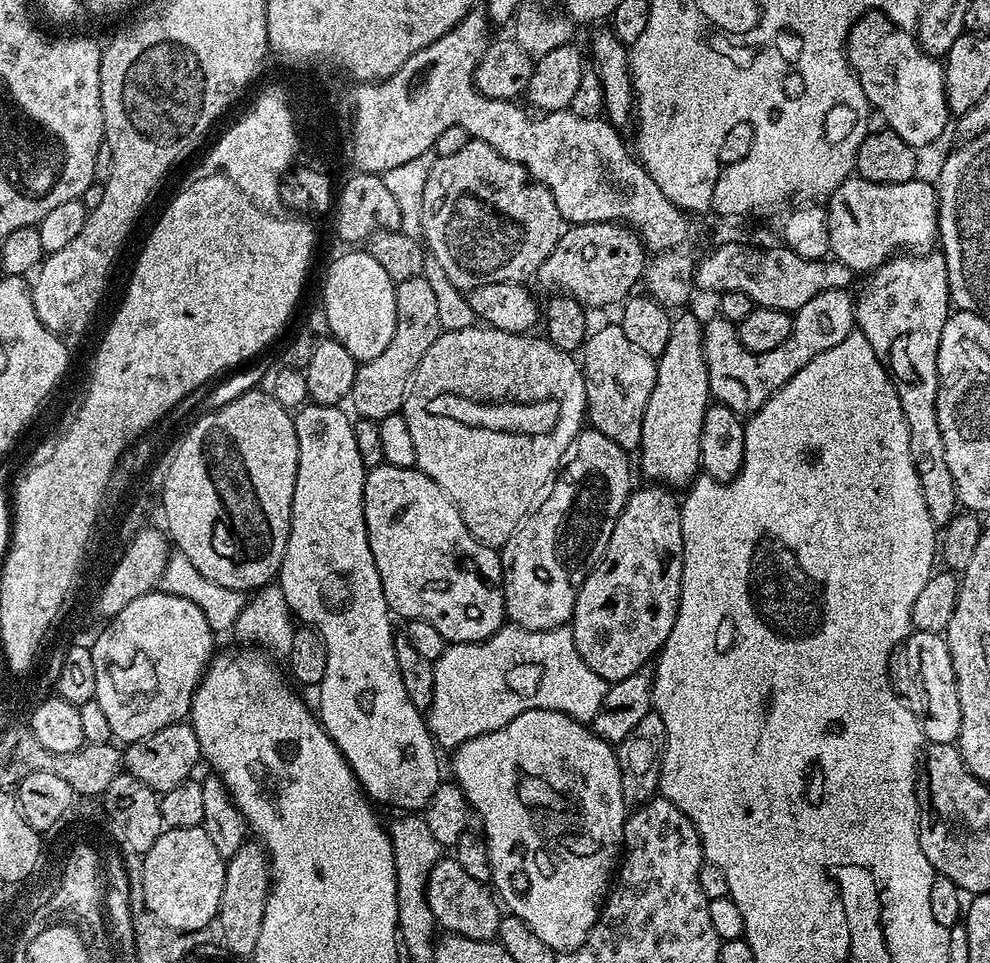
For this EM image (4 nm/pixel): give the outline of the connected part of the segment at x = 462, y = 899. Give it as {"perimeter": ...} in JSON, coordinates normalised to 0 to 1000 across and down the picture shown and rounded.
{"perimeter":[[[460,891],[444,893],[436,902],[431,902],[428,930],[441,961],[449,969],[476,976],[500,977],[504,973],[507,943],[498,923],[488,914],[475,912]]]}

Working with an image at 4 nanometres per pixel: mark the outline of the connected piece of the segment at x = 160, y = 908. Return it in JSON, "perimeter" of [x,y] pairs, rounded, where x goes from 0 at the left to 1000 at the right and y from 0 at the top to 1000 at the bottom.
{"perimeter":[[[205,858],[167,860],[152,883],[144,886],[143,900],[145,936],[160,958],[178,968],[200,968],[219,954],[228,895]]]}

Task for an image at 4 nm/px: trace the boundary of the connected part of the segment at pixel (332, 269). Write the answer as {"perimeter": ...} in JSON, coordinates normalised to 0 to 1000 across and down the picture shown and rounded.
{"perimeter":[[[352,260],[348,266],[343,266],[331,278],[331,288],[327,291],[327,312],[325,318],[329,322],[329,334],[332,346],[362,376],[369,376],[382,371],[390,359],[394,359],[394,351],[398,351],[400,337],[400,295],[390,280],[369,260]]]}

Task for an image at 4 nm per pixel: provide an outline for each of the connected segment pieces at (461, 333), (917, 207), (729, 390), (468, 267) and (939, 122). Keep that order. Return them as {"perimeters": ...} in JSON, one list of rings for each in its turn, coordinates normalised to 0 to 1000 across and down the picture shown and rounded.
{"perimeters":[[[[478,339],[458,345],[445,344],[444,350],[438,355],[438,359],[434,359],[434,363],[430,363],[430,372],[426,372],[422,384],[416,390],[416,398],[412,410],[408,412],[406,425],[410,442],[414,442],[414,452],[418,454],[420,485],[435,498],[442,501],[442,505],[446,505],[446,509],[459,521],[463,534],[467,534],[467,542],[471,542],[477,558],[494,567],[507,567],[533,539],[539,524],[546,518],[547,512],[555,506],[559,495],[563,493],[562,485],[568,480],[571,481],[570,472],[573,469],[573,474],[575,472],[583,453],[591,443],[593,426],[590,383],[587,375],[579,367],[564,363],[564,359],[560,359],[553,351],[545,350],[544,353],[541,347],[508,345],[492,339]]],[[[932,185],[914,191],[852,187],[835,205],[838,262],[862,283],[880,283],[910,260],[937,260],[947,249],[947,199]]],[[[857,299],[834,300],[822,306],[800,329],[798,351],[782,363],[759,366],[749,357],[745,341],[732,330],[711,336],[711,371],[715,380],[715,406],[724,420],[731,420],[745,430],[765,428],[810,380],[826,368],[838,363],[865,341],[865,313]]],[[[474,144],[463,160],[440,162],[436,168],[434,185],[430,185],[430,198],[426,201],[427,252],[435,269],[451,280],[451,289],[466,301],[476,301],[499,293],[516,295],[540,288],[547,272],[566,250],[568,225],[556,197],[543,191],[525,170],[515,168],[491,147]]],[[[884,10],[874,12],[861,24],[861,29],[857,32],[855,53],[857,66],[869,82],[869,88],[878,109],[893,119],[893,125],[897,128],[894,130],[905,137],[907,143],[911,143],[911,147],[915,147],[923,155],[932,156],[936,150],[943,148],[953,139],[954,132],[960,124],[958,103],[954,92],[954,67],[946,59],[930,50],[928,40],[918,30],[908,29],[896,12]]]]}

